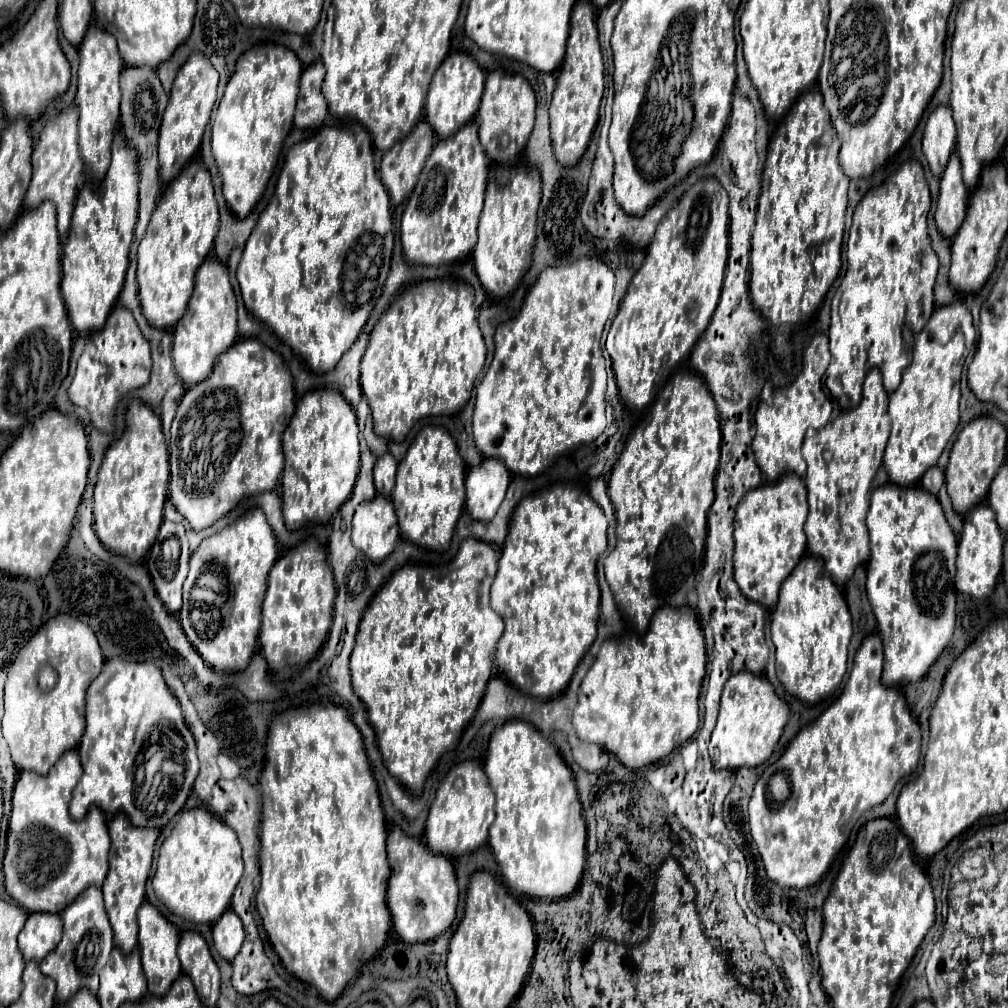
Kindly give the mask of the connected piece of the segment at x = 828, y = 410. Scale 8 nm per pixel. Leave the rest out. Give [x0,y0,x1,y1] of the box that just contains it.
[752,332,832,480]

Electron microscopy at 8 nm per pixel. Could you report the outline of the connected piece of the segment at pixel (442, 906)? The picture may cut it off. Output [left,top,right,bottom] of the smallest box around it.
[386,826,458,942]

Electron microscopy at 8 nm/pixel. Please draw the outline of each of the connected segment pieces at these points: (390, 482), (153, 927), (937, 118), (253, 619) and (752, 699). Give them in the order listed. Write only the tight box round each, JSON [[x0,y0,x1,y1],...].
[[374,454,398,496],[138,900,180,996],[922,104,956,176],[180,508,276,672],[708,672,788,770]]

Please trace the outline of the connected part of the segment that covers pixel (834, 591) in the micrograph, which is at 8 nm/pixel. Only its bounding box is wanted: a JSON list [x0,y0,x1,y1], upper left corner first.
[772,556,852,702]

